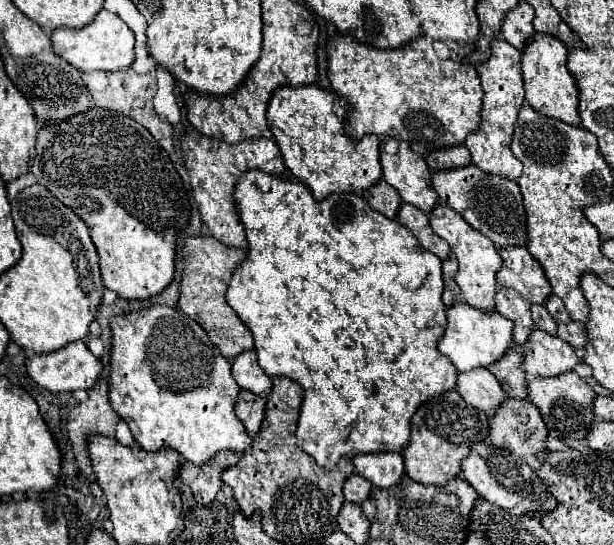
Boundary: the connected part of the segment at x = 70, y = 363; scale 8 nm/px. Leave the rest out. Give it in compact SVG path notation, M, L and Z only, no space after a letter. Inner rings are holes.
M84 341L68 343L66 347L48 353L48 355L36 355L26 361L28 375L44 389L48 391L80 391L94 387L94 381L100 379L102 373L102 361L90 353Z

